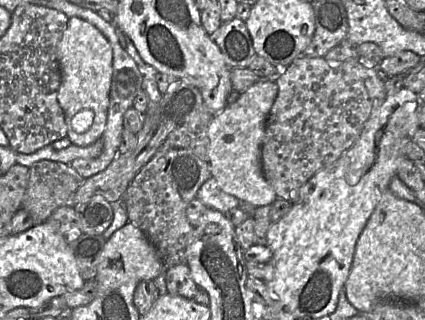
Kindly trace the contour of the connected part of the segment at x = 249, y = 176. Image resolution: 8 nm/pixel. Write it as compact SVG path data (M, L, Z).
M274 81L256 82L241 94L233 91L228 96L227 106L213 116L208 128L208 165L212 177L224 192L236 197L243 205L251 207L271 206L278 198L264 177L261 162L261 145L265 135L266 121L277 93L278 86Z

